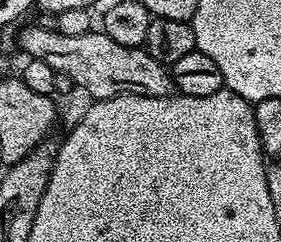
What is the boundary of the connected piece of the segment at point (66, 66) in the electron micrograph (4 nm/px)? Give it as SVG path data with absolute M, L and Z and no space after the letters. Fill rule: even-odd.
M29 25L20 35L20 47L28 59L37 59L58 73L66 73L66 77L70 77L79 90L81 87L86 94L92 95L88 97L93 100L119 95L162 97L174 91L172 76L165 64L154 61L143 47L127 47L118 45L118 41L110 41L110 37L100 29L70 37L70 33Z

